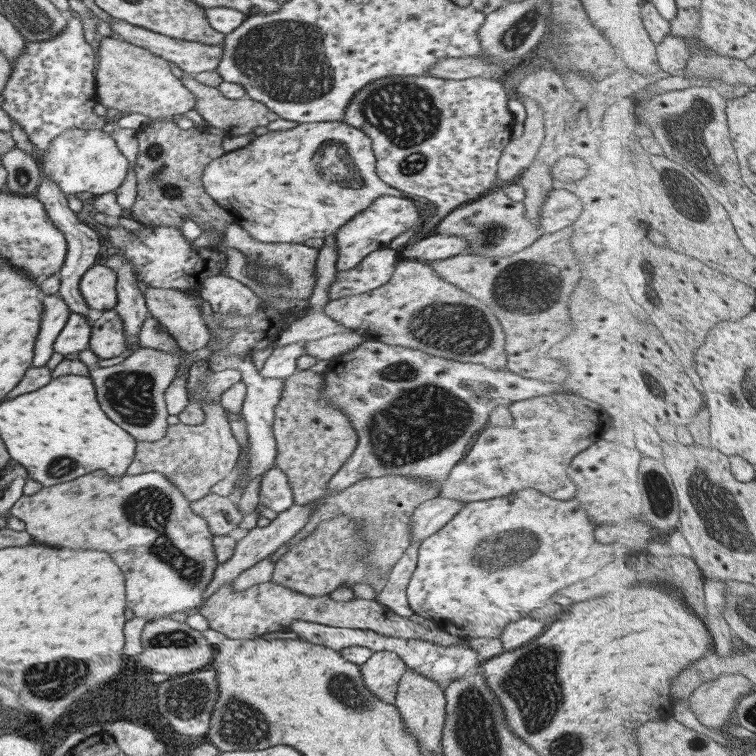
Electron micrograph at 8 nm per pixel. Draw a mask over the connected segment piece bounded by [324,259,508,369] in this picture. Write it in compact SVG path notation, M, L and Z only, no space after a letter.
M400 260L386 284L371 291L329 300L324 315L341 326L359 333L365 339L388 345L414 348L432 356L465 363L482 364L489 369L506 369L505 334L492 311L480 299L442 279L434 267L420 260Z

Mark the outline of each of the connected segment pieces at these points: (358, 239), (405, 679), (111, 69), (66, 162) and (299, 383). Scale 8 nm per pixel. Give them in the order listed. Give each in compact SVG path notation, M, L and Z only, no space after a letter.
M392 195L380 196L366 210L356 214L344 226L340 226L335 234L336 251L338 251L337 272L356 268L368 254L376 249L387 247L396 236L399 236L399 234L402 234L418 222L422 222L419 208L426 208L425 205L423 206L423 202L421 199L407 195L400 197Z
M407 667L406 673L398 681L398 693L396 693L396 708L402 715L402 723L406 732L410 731L416 739L418 746L424 755L430 755L432 751L441 750L442 731L446 722L446 697L442 686L416 671Z
M100 36L98 50L100 58L96 70L96 98L107 108L119 110L123 114L146 114L153 120L162 120L169 116L179 116L195 108L196 95L173 73L164 57L155 55L148 49L134 46L118 36Z
M68 128L48 143L48 149L42 156L44 176L50 176L52 182L64 192L68 207L76 214L82 214L84 203L75 194L92 192L95 196L116 192L124 182L128 172L128 159L120 152L110 133L102 129Z
M299 370L285 380L283 394L275 408L275 471L284 472L288 477L297 505L308 504L322 496L330 479L348 461L358 444L358 433L350 417L322 397L324 388L322 373Z

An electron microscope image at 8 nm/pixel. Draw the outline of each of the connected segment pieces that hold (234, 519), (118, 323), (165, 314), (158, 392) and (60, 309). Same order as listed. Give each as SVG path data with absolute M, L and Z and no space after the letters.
M212 492L198 500L190 501L190 507L208 521L208 527L215 536L226 536L236 530L243 518L242 513L238 511L236 498Z
M114 310L98 314L91 328L89 349L100 359L110 359L127 352L124 321Z
M146 288L146 306L150 316L156 318L167 330L167 332L176 339L179 348L187 353L204 348L208 344L208 328L201 317L202 297L200 300L192 300L182 291L166 288Z
M138 344L137 350L120 364L91 369L89 378L95 385L98 402L110 420L130 433L136 442L154 442L160 440L169 427L165 393L174 378L177 378L176 372L184 361L180 354L142 348Z
M59 294L43 296L42 303L44 303L43 320L32 358L34 368L46 365L54 354L53 345L56 337L64 329L71 312L70 307Z

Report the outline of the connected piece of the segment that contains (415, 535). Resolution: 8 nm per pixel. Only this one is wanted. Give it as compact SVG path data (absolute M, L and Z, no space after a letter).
M440 496L419 504L414 510L412 524L408 530L412 533L412 541L416 539L416 541L422 542L438 532L462 510L464 504L464 501Z

